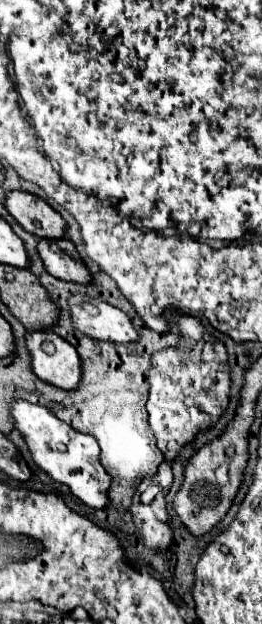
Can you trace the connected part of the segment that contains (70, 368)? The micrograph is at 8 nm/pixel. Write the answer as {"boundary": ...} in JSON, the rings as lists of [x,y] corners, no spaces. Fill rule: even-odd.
{"boundary":[[[35,331],[27,333],[27,347],[33,357],[33,373],[39,379],[65,391],[71,391],[79,385],[79,377],[83,375],[81,359],[77,355],[77,349],[65,339],[53,331]],[[45,341],[53,343],[55,347],[51,355],[43,351]]]}

